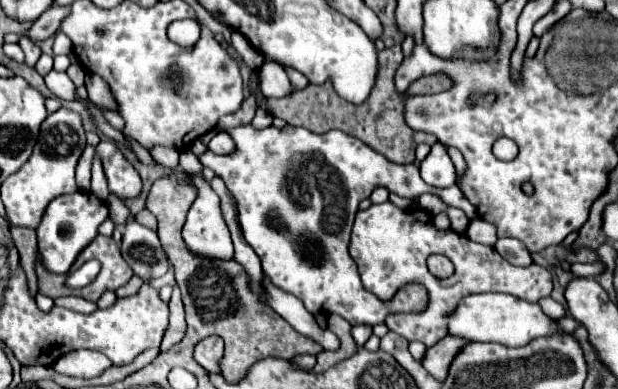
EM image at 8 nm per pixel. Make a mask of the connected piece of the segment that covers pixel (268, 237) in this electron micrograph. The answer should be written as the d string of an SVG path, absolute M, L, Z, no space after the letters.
M241 125L241 127L235 127L235 129L221 129L221 127L217 127L217 131L225 131L225 133L231 135L231 139L235 141L235 151L229 153L229 155L215 155L215 153L211 153L211 151L205 151L205 153L199 155L199 161L201 161L203 167L213 169L215 175L219 175L219 177L225 181L227 189L233 193L233 197L235 197L235 201L237 201L237 211L239 211L237 217L239 217L239 225L241 225L241 229L243 229L243 235L245 235L247 243L255 249L255 253L261 257L263 273L267 273L267 277L271 277L271 281L273 281L275 285L279 285L281 289L285 289L285 291L293 293L295 297L299 297L309 313L313 313L313 315L315 315L315 313L335 313L335 315L341 315L343 319L347 319L351 325L359 325L359 323L379 325L379 323L385 321L385 317L387 317L389 313L395 313L395 311L411 313L411 311L419 311L419 309L425 309L425 307L427 307L427 289L423 289L421 285L407 285L407 287L401 289L401 293L395 295L391 301L379 301L371 291L367 291L367 289L361 285L361 279L359 279L359 273L357 273L357 265L355 265L355 261L351 259L351 255L349 255L349 251L347 251L347 247L349 247L349 235L351 235L351 227L353 227L353 219L355 219L355 213L357 213L357 209L359 209L359 203L361 203L363 199L367 199L367 197L371 195L371 191L373 191L375 187L379 187L379 185L387 187L391 193L397 193L397 195L401 195L401 197L411 197L411 199L417 199L417 197L423 195L423 193L433 193L433 195L437 195L439 199L443 199L445 205L459 207L459 209L465 211L465 215L467 215L469 219L475 219L475 217L477 217L477 209L467 201L467 197L463 197L463 191L461 191L457 185L451 185L451 187L447 187L447 189L435 189L435 187L431 187L431 185L427 185L427 183L421 181L421 177L419 177L419 167L417 167L417 165L413 165L413 163L411 163L411 165L391 163L391 161L387 161L383 155L379 155L377 151L373 151L371 147L367 147L363 141L359 141L357 137L347 135L347 133L336 129L325 134L315 134L299 126L285 126L282 129L275 129L275 127L255 129L253 125Z

